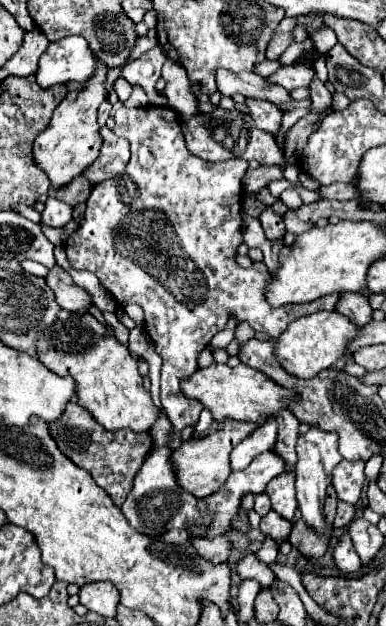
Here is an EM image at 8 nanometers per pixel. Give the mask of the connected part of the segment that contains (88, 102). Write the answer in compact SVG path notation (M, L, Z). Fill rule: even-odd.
M98 63L94 77L88 81L88 87L84 91L70 91L66 99L54 109L48 127L34 141L34 149L32 149L34 163L48 175L50 185L56 191L66 187L98 157L102 141L98 133L100 127L96 123L96 109L106 99L106 87L104 87L106 73L108 67L104 63Z

